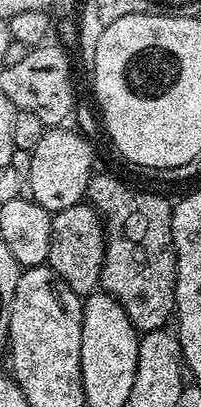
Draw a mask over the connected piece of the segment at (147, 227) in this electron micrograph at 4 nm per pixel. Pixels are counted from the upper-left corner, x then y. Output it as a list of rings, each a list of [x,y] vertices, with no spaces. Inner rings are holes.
[[[94,174],[89,180],[88,202],[97,210],[105,224],[105,260],[101,270],[100,290],[110,295],[127,313],[131,325],[138,333],[159,331],[174,318],[175,281],[177,280],[177,254],[173,244],[173,203],[153,191],[136,191],[113,175]]]

